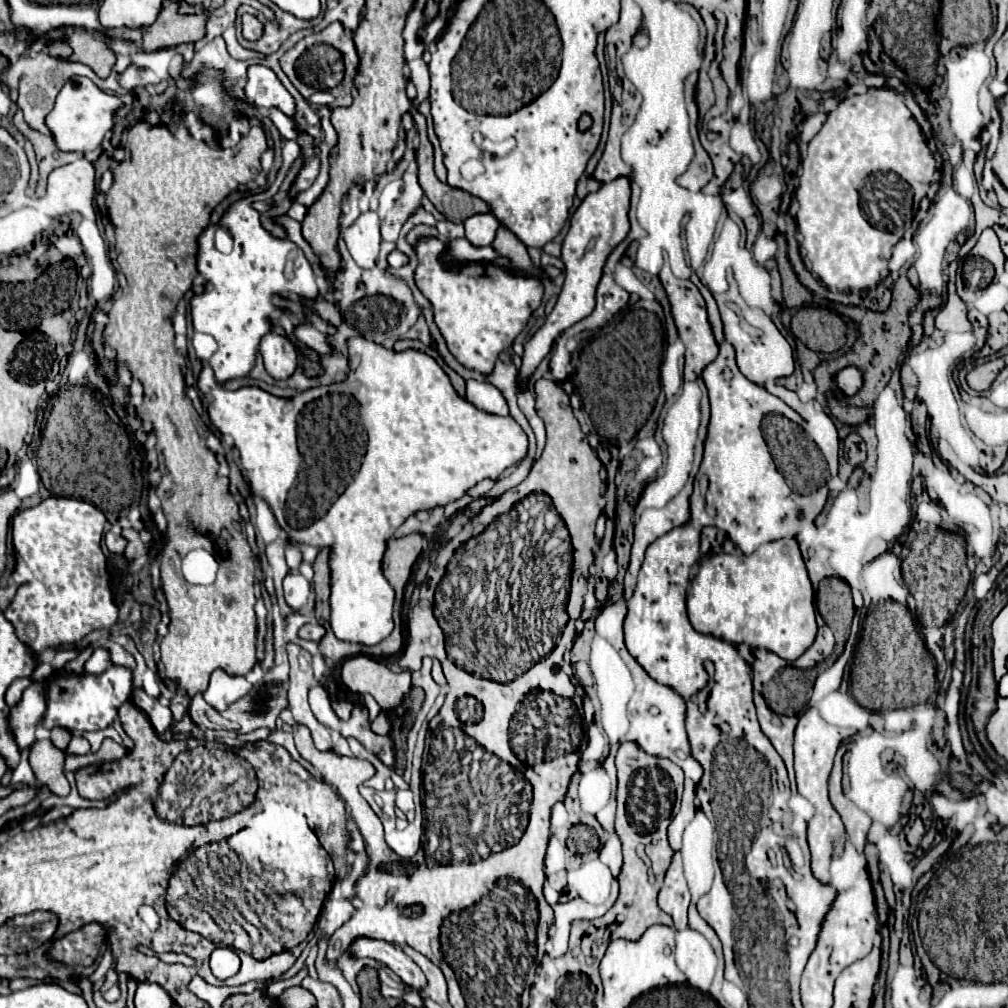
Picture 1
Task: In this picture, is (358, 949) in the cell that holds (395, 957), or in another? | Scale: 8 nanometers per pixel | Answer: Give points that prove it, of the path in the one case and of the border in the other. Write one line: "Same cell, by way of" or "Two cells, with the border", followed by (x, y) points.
Same cell, by way of (377, 946)

